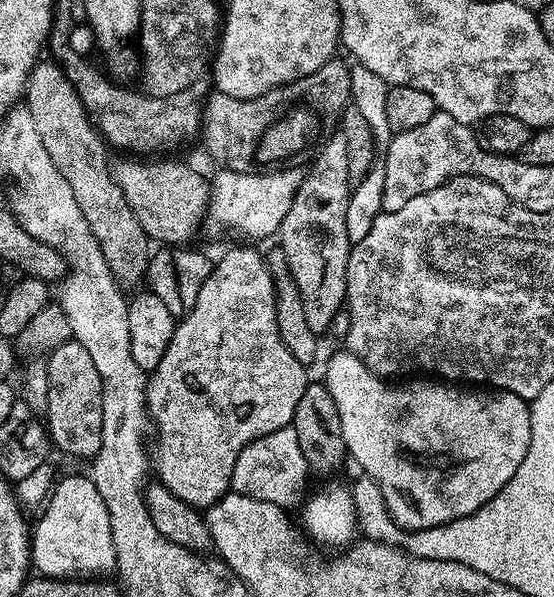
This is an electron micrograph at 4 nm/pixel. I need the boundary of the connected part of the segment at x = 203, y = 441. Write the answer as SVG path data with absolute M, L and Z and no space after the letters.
M239 245L231 249L220 261L214 262L209 279L197 294L197 303L176 324L173 339L169 339L169 347L165 347L165 355L155 369L150 370L147 378L147 415L153 422L153 473L156 473L158 484L169 487L177 499L189 503L194 509L205 511L213 503L217 503L231 488L233 463L237 463L237 455L249 447L257 439L267 433L281 431L291 425L293 415L297 411L297 399L305 395L305 387L309 384L308 370L293 355L289 355L289 347L281 343L281 335L277 331L277 307L275 306L275 288L273 275L269 275L266 256L262 252L250 249L247 245Z

